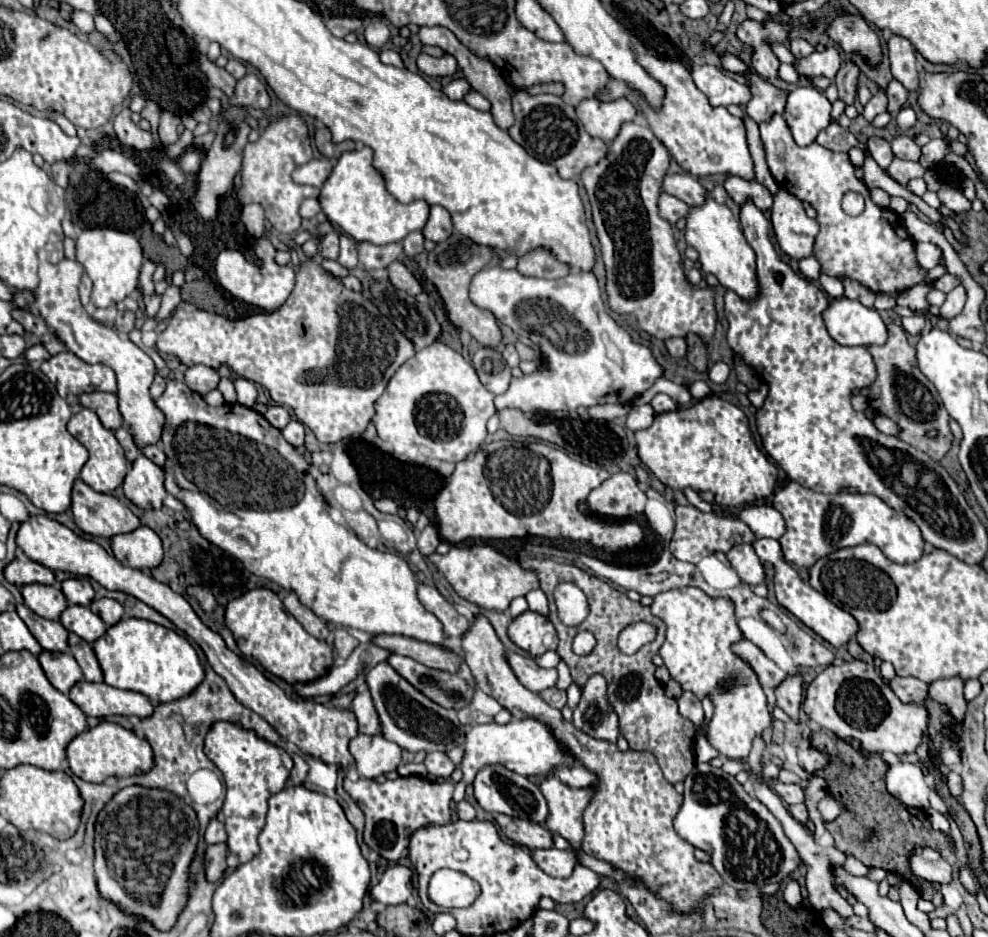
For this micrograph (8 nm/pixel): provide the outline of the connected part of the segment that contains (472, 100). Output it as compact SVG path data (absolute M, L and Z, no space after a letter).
M470 92L464 100L466 100L472 108L476 108L476 110L482 110L482 112L488 112L488 110L490 110L490 102L488 102L482 94L478 94L478 92Z

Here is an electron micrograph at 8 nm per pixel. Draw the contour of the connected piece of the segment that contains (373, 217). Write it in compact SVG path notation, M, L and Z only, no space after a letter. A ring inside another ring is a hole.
M368 146L344 152L338 158L338 164L322 186L320 204L324 214L336 228L350 234L358 242L372 242L378 246L400 242L410 232L422 230L430 210L428 202L424 200L402 204L396 202L392 194L388 194L388 188L384 186L384 176L372 166L372 150L368 150Z

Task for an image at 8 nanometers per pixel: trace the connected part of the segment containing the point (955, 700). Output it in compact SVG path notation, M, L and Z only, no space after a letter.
M946 678L946 680L936 680L930 684L930 698L944 704L948 712L954 718L958 718L958 722L962 722L966 712L966 700L962 696L964 684L966 682L962 678Z

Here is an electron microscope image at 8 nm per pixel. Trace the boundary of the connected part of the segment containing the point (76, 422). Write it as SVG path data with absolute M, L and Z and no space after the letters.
M82 408L80 412L76 412L70 422L68 422L68 432L88 450L90 458L88 462L84 464L82 472L80 472L80 478L90 486L94 488L96 492L112 492L114 488L118 488L126 476L126 470L128 470L128 460L124 456L124 450L122 446L118 444L116 436L112 430L104 428L102 422L98 420L96 412L90 410L90 408Z

